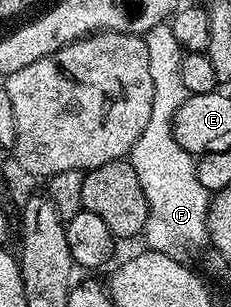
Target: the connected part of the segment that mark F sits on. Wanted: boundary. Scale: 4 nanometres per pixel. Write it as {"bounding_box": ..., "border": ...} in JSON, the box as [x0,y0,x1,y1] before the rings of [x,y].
{"bounding_box":[128,22,212,258],"border":[[[169,22],[152,26],[144,34],[148,46],[148,71],[152,74],[152,118],[148,118],[148,126],[144,126],[144,134],[136,138],[128,157],[132,170],[136,170],[136,178],[140,178],[140,190],[144,190],[144,198],[150,207],[150,217],[144,229],[145,247],[152,252],[163,252],[175,258],[187,258],[203,243],[207,243],[206,215],[210,209],[212,194],[196,178],[196,160],[188,150],[180,146],[174,137],[174,115],[176,110],[186,101],[188,93],[184,90],[184,81],[180,66],[184,55],[182,47],[176,42]]]}

